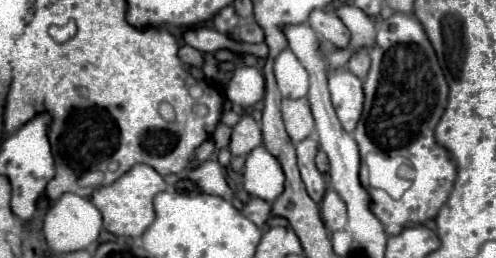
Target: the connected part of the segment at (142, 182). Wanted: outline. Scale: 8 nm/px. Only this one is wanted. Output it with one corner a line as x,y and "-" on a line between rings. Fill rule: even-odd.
136,164
110,186
96,188
92,194
92,202
102,212
104,228
108,232
116,236
142,236
144,230
150,226
150,222
154,222
152,198
164,190
166,190
166,182
152,166

